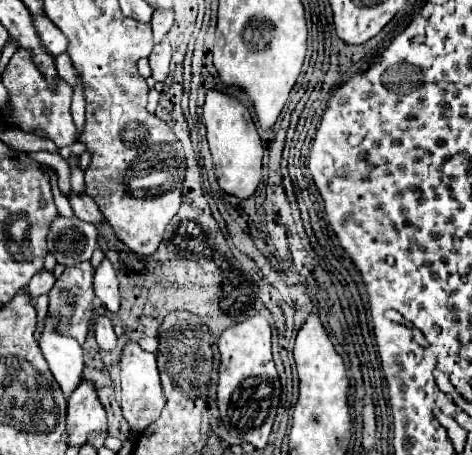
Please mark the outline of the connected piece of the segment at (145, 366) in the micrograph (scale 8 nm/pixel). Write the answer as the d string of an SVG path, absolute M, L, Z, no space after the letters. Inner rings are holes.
M127 342L119 366L121 366L121 388L123 388L123 396L121 396L123 418L129 422L131 430L139 434L143 432L143 428L147 428L147 424L155 422L155 418L165 408L165 394L159 382L155 354L141 350L137 342Z

